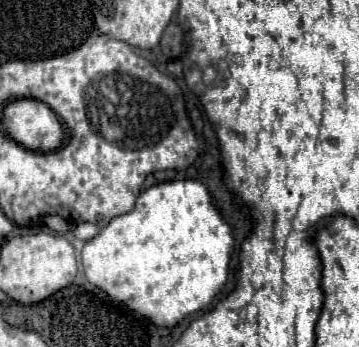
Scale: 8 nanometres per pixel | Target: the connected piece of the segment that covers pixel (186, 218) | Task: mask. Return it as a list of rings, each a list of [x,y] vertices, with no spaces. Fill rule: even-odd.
[[[165,181],[143,191],[133,211],[107,223],[81,251],[83,271],[89,283],[105,291],[113,301],[149,319],[155,327],[173,327],[187,315],[205,309],[227,283],[233,233],[221,213],[213,207],[211,195],[201,181]]]

